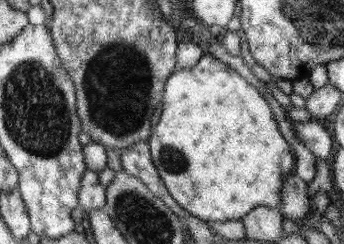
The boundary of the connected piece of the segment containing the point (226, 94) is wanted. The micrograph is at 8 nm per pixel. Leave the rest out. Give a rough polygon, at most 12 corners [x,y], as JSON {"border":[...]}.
{"border":[[209,52],[165,80],[163,186],[222,223],[281,211],[267,100]]}

